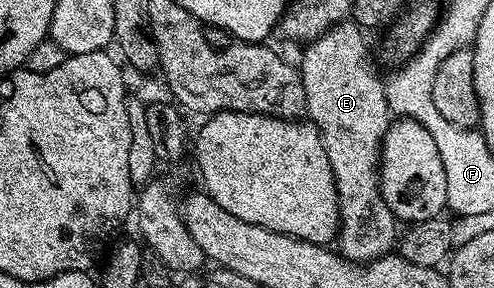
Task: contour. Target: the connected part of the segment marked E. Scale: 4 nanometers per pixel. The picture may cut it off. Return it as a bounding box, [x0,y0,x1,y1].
[298,21,398,265]

